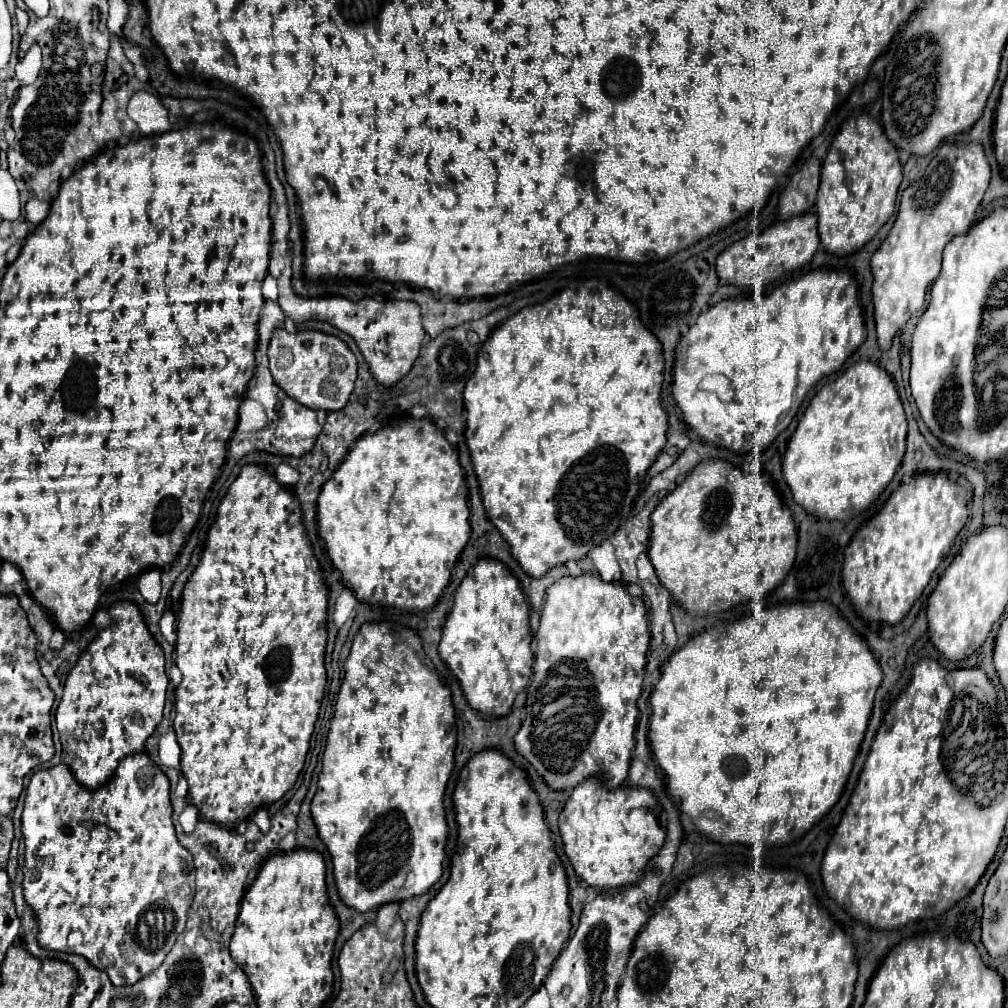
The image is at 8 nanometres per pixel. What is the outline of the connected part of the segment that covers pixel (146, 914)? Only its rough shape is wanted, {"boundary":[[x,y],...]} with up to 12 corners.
{"boundary":[[148,752],[24,800],[42,948],[114,986],[162,964],[196,884]]}

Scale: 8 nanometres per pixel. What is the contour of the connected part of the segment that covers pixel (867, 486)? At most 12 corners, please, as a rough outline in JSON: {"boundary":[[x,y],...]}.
{"boundary":[[888,372],[816,392],[782,472],[818,518],[850,520],[906,450]]}

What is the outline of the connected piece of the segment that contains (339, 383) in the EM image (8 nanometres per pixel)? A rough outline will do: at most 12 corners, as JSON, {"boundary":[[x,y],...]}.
{"boundary":[[274,330],[276,384],[316,410],[342,410],[356,356],[318,330]]}

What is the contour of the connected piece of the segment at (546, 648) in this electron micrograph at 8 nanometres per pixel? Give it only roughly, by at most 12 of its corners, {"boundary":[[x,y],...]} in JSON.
{"boundary":[[624,582],[546,590],[516,750],[628,776],[650,648]]}

